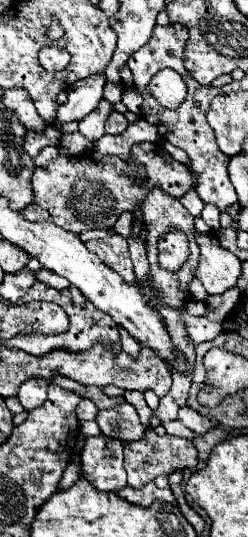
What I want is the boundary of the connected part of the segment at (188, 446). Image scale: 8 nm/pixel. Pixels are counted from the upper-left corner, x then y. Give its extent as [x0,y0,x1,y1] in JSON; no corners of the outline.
[124,428,198,488]

